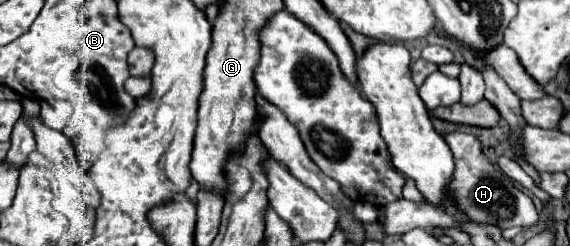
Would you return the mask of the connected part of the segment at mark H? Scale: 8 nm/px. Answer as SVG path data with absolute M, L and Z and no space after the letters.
M448 134L446 142L454 154L456 162L456 172L454 172L454 182L450 184L450 194L458 202L458 208L462 214L466 214L474 222L482 224L494 224L500 228L512 228L512 226L522 226L522 228L532 228L540 224L540 214L534 208L532 200L520 192L502 172L486 160L482 154L480 142L470 136L470 134Z

